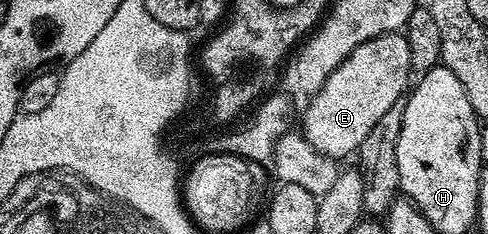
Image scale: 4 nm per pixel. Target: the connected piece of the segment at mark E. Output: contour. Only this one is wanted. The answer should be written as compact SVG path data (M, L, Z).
M403 32L383 33L377 37L371 37L366 43L354 47L350 55L340 64L334 72L322 83L318 92L307 98L308 106L304 109L304 126L302 132L304 138L322 155L333 159L348 157L357 152L360 144L370 135L374 123L394 107L394 103L405 96L409 88L408 73L413 72L412 60L410 59L410 43L403 35Z

